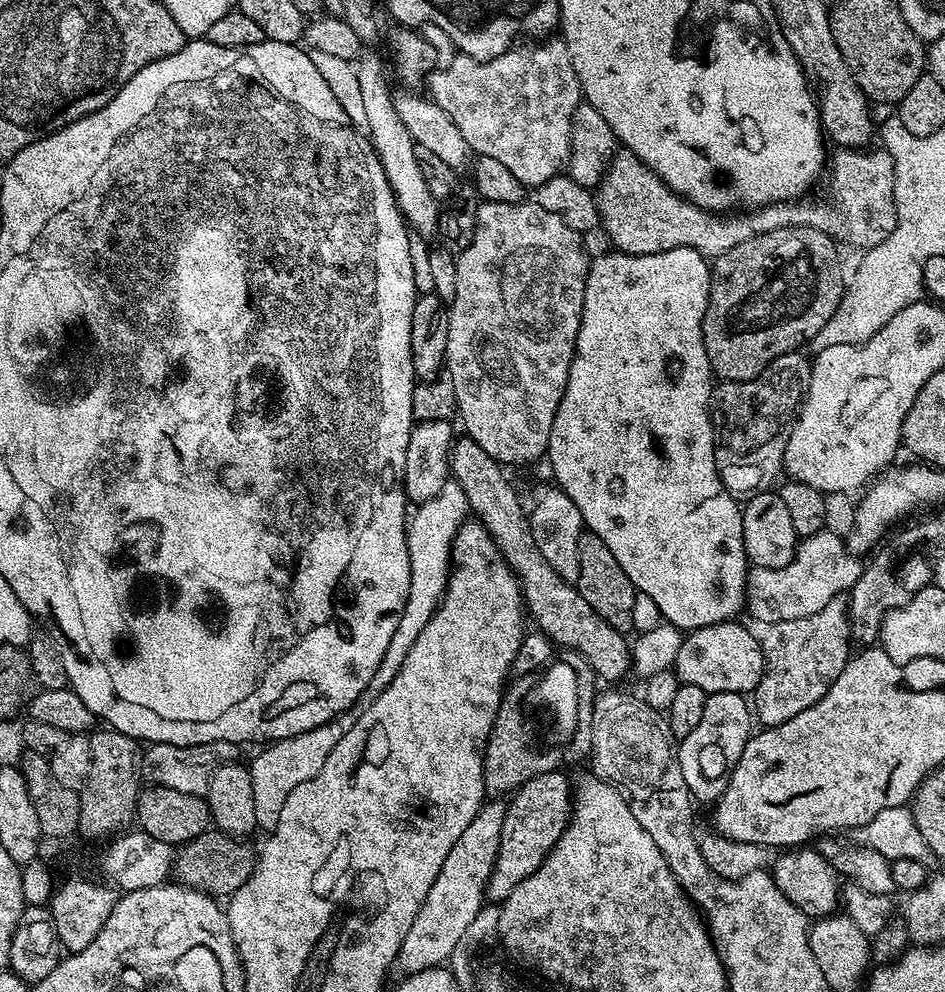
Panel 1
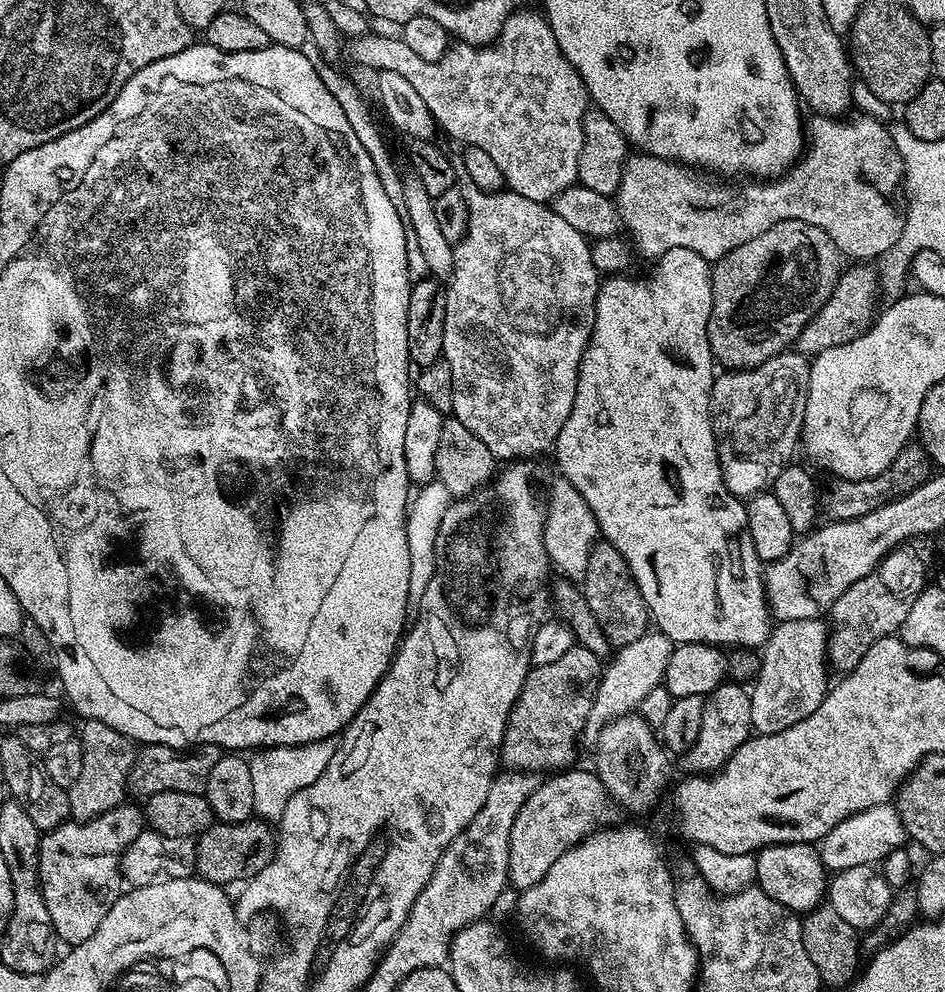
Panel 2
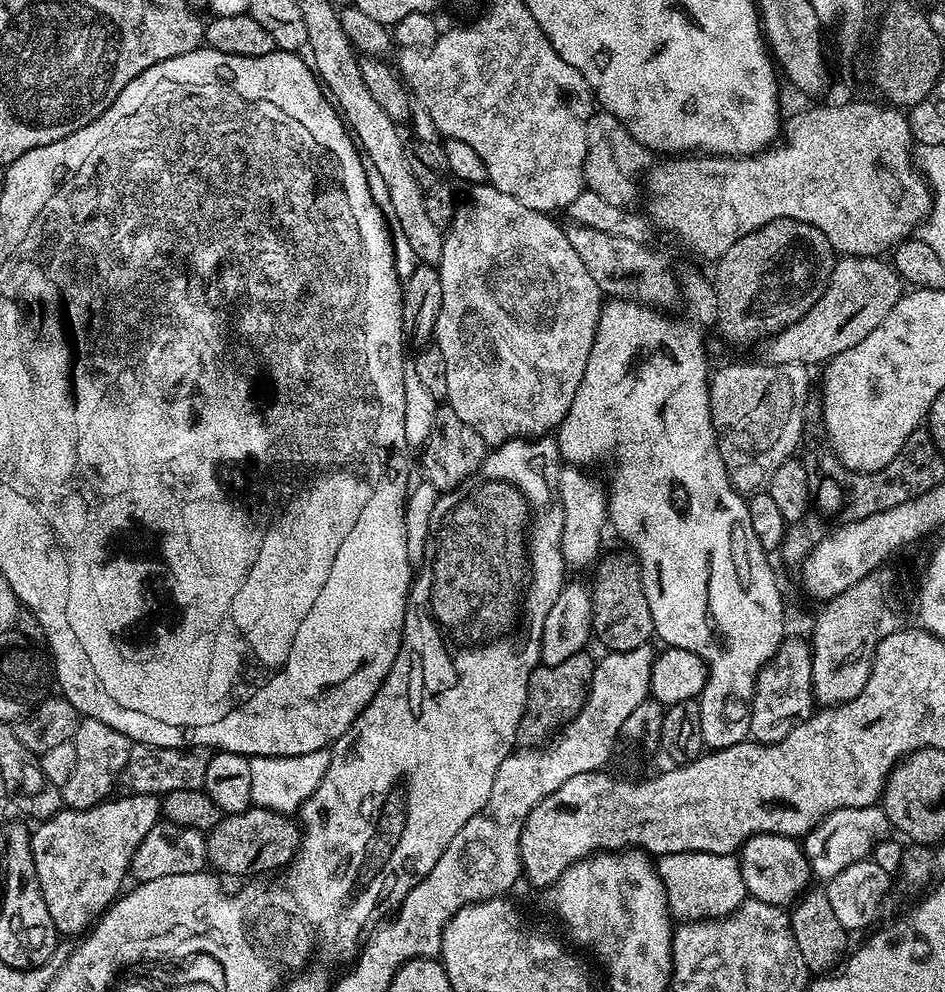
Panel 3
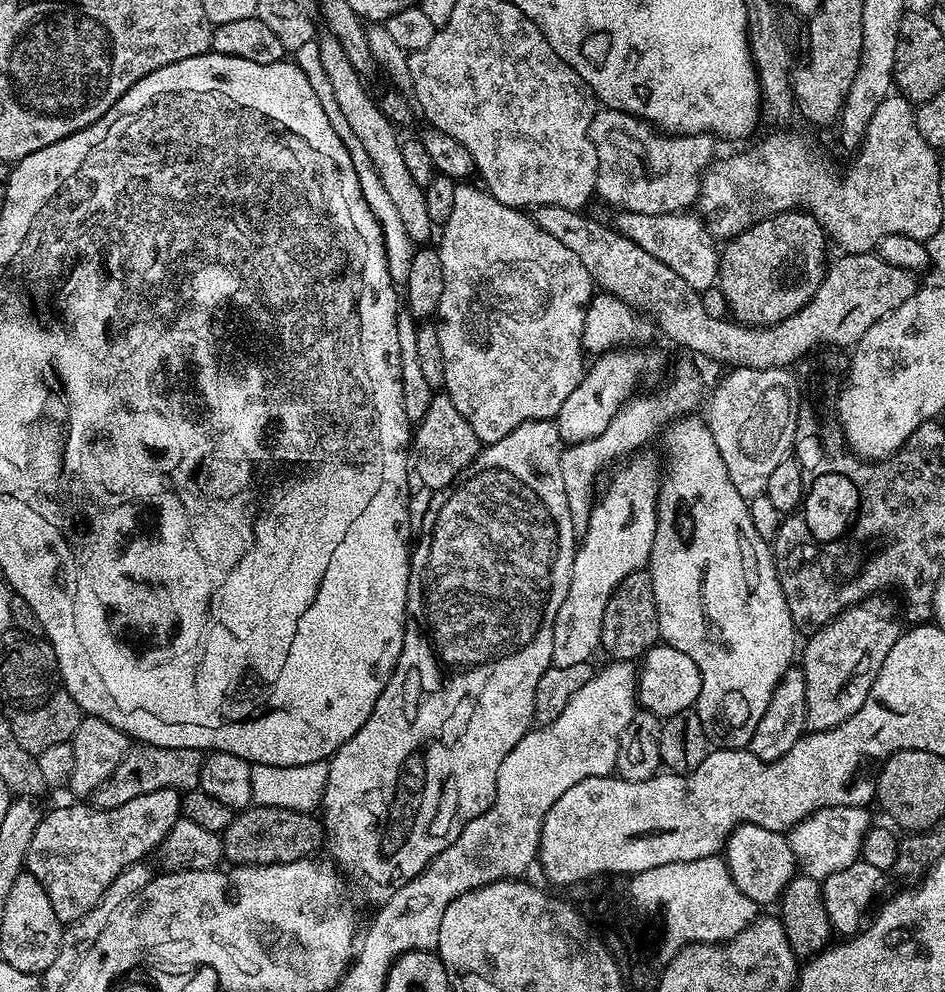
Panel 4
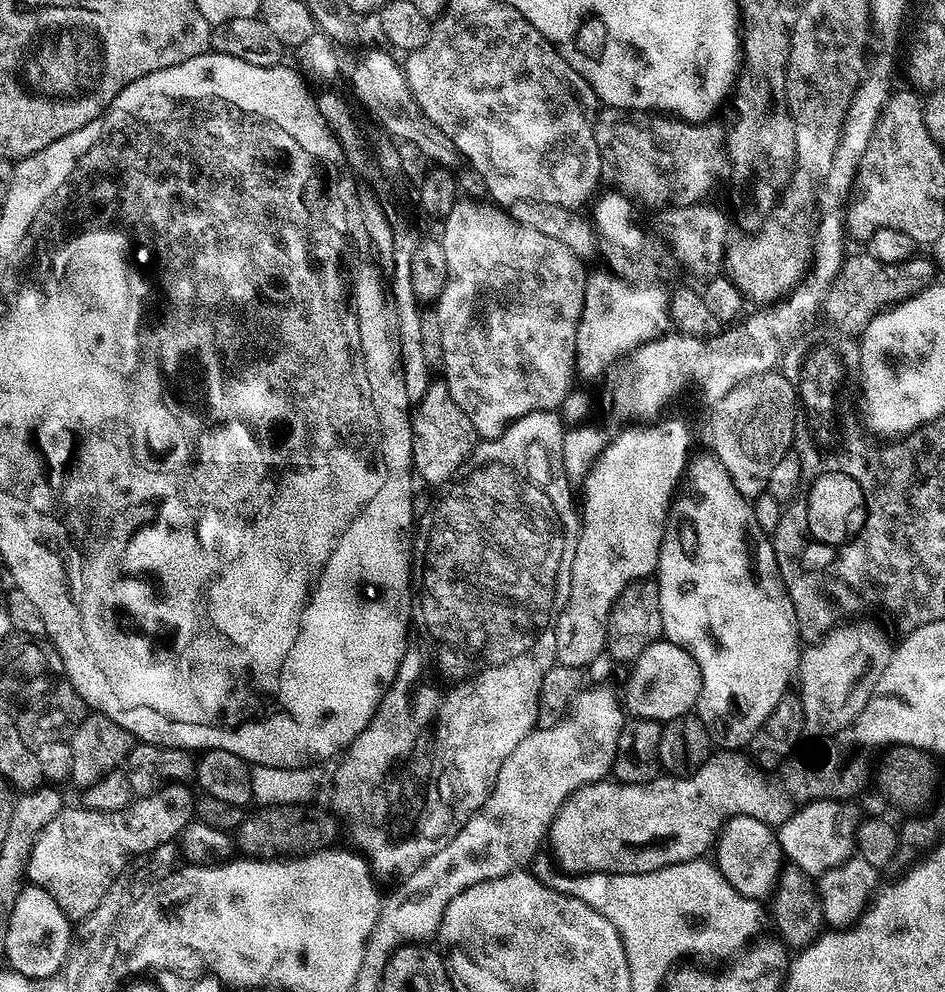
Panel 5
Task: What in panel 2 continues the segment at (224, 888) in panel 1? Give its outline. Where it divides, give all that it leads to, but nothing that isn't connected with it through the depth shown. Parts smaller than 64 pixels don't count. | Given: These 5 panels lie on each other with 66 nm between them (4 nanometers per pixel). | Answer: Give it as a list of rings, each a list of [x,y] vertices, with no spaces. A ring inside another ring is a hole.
[[[253,818],[237,824],[212,823],[196,840],[196,872],[199,879],[221,886],[247,882],[274,858],[277,839],[273,825],[264,819]]]

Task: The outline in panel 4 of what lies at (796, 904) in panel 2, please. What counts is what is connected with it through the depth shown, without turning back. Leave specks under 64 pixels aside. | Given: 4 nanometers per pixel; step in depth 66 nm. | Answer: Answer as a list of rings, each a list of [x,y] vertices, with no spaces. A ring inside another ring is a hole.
[[[739,824],[722,849],[722,859],[734,878],[734,886],[746,894],[758,906],[775,905],[780,900],[787,884],[797,875],[798,865],[783,832],[766,830],[753,824]]]

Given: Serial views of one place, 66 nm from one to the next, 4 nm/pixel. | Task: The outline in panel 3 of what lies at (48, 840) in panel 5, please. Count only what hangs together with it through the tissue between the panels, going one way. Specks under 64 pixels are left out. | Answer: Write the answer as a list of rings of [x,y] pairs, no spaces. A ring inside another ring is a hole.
[[[118,796],[86,810],[70,808],[58,811],[49,820],[41,820],[31,829],[34,870],[38,870],[38,882],[42,882],[42,898],[46,898],[46,910],[50,910],[50,922],[54,922],[61,937],[79,937],[87,933],[107,912],[109,906],[121,895],[125,887],[124,879],[129,879],[132,859],[138,846],[142,846],[146,834],[150,834],[150,830],[161,823],[161,797]]]

